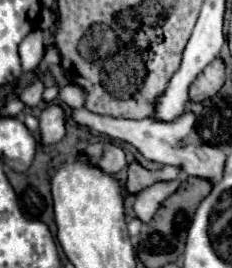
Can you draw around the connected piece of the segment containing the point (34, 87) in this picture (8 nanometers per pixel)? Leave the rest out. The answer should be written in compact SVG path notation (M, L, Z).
M39 79L39 81L35 81L35 83L31 83L23 93L21 93L21 101L25 101L25 105L29 105L29 107L41 107L41 103L43 103L43 91L45 91L45 85L43 85L43 81Z

